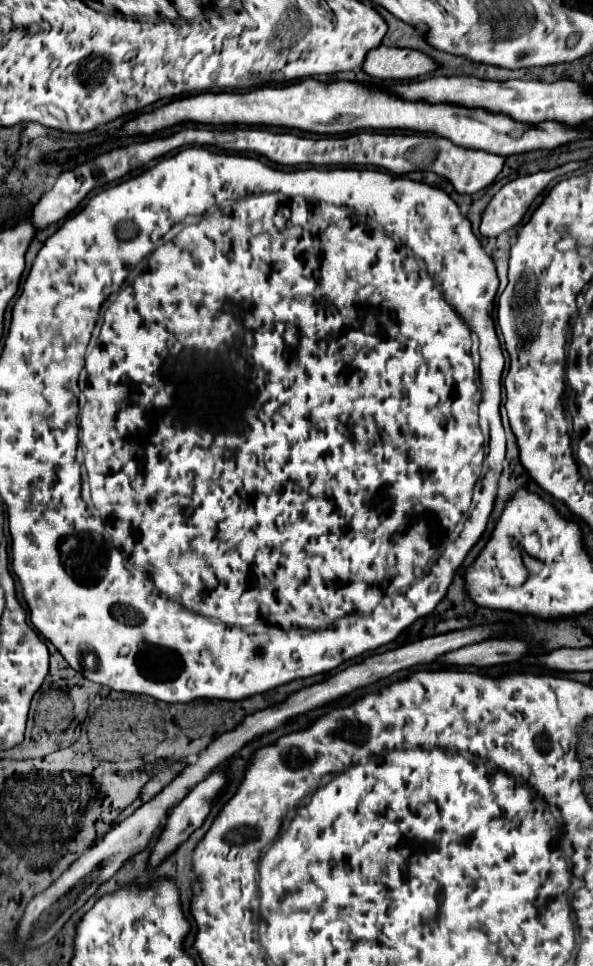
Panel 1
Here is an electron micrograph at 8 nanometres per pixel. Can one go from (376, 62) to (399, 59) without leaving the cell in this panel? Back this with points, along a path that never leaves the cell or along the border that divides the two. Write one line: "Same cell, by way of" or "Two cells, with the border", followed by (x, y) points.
Same cell, by way of (387, 55)

